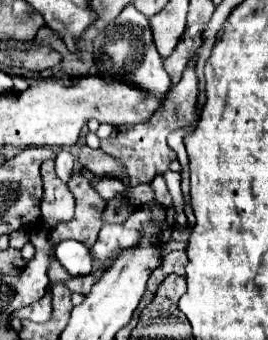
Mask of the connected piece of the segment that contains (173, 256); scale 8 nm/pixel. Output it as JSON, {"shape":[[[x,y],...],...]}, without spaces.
{"shape":[[[170,251],[164,255],[164,263],[160,269],[156,269],[148,281],[148,291],[152,291],[152,287],[160,285],[160,277],[168,277],[168,275],[184,275],[184,267],[186,267],[186,253],[184,251]]]}

